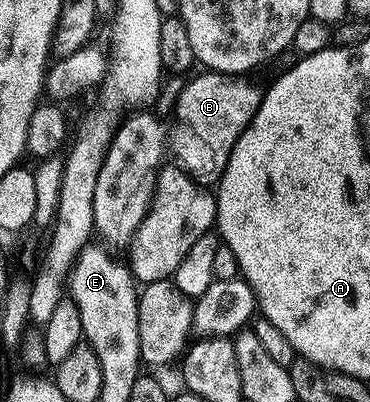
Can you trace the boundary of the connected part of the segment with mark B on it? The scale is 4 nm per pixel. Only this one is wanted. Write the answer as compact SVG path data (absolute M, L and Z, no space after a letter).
M204 71L203 74L191 79L181 90L176 102L175 112L178 118L189 126L192 134L200 142L175 142L169 146L170 153L174 154L174 161L199 185L213 186L218 183L224 172L225 164L233 150L233 144L240 138L257 108L262 102L262 91L257 90L246 77L240 75L221 74L215 71Z

